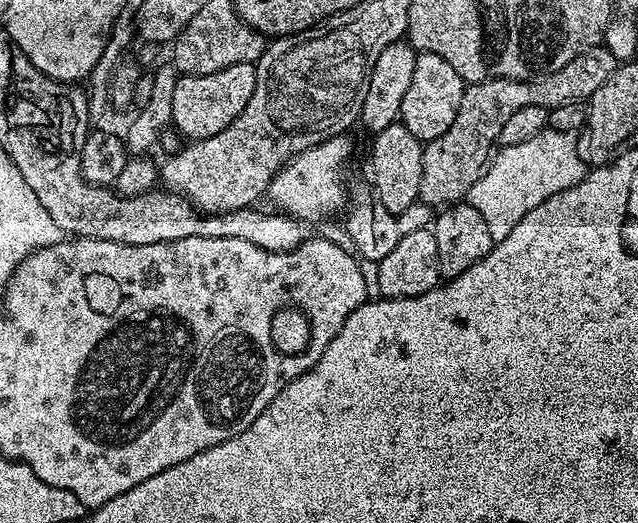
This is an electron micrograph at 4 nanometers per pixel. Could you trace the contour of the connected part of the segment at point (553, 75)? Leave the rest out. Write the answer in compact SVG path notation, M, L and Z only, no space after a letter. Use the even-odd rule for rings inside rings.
M601 46L586 50L578 58L566 62L566 66L561 72L549 72L547 76L533 79L531 82L526 80L484 80L481 84L467 85L464 89L462 106L458 106L458 118L454 118L450 130L446 130L446 134L438 134L438 138L424 144L419 203L421 205L440 204L439 206L447 206L463 201L474 186L474 182L478 182L478 178L482 178L482 174L486 174L488 165L492 163L502 134L502 126L506 126L510 114L514 114L522 106L530 106L531 104L537 104L551 110L564 103L587 102L592 99L598 86L602 86L602 82L606 82L606 78L610 78L610 74L614 74L617 67L618 61L614 54L606 47Z

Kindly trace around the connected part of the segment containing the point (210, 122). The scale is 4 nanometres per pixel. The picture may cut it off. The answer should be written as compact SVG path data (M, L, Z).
M255 64L226 66L226 70L218 70L218 74L181 75L174 86L172 124L181 137L192 142L222 134L222 130L226 130L226 126L246 110L246 102L250 102L250 94L254 94L255 81Z

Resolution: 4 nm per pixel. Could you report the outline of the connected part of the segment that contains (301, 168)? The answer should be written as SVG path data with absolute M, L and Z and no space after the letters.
M347 135L332 136L288 161L268 186L266 196L272 199L271 207L301 222L328 220L339 212L341 215L350 196L349 189L344 189L344 167L352 156L348 139Z

